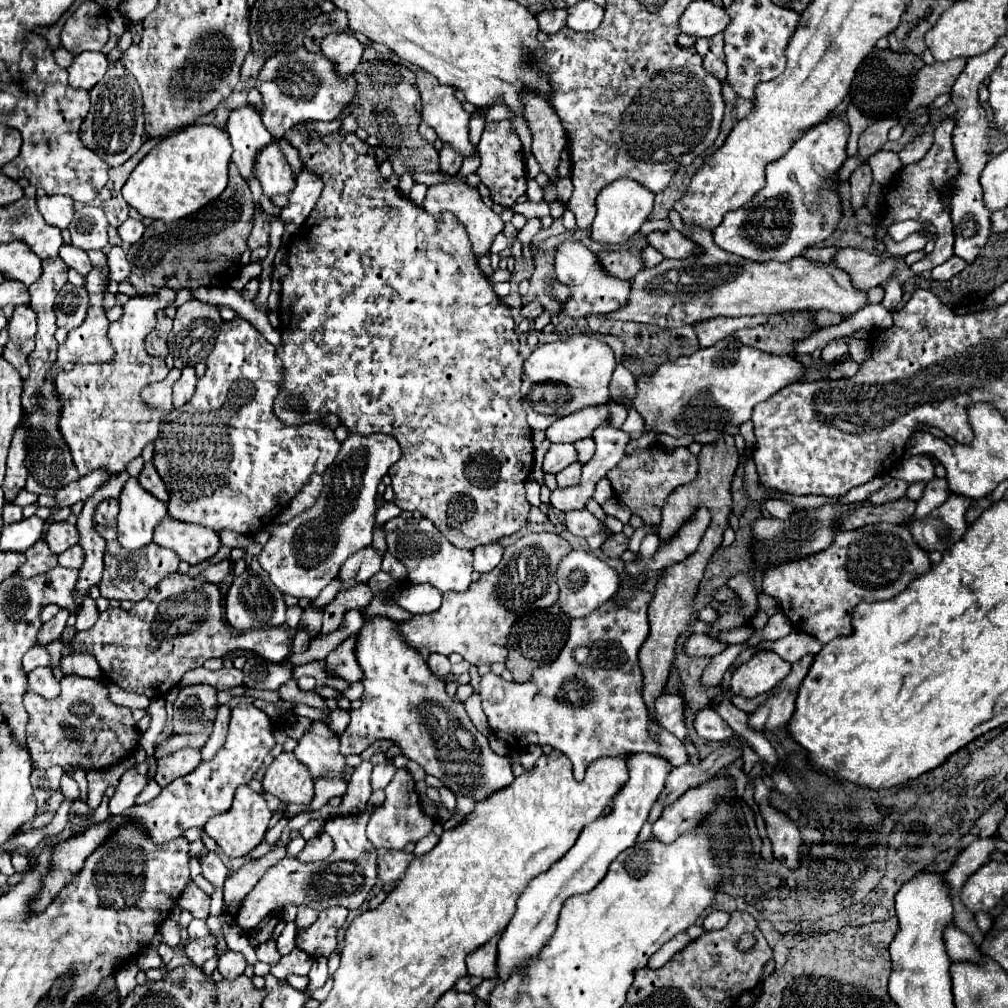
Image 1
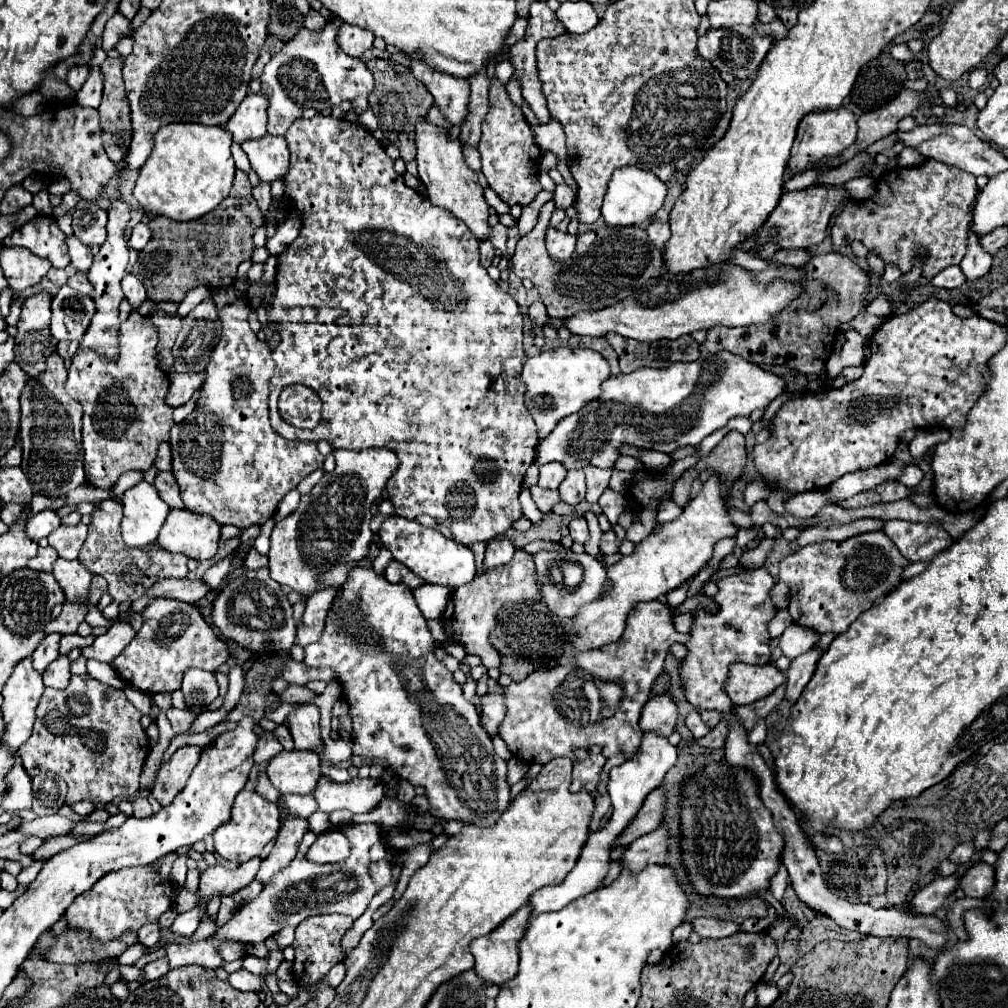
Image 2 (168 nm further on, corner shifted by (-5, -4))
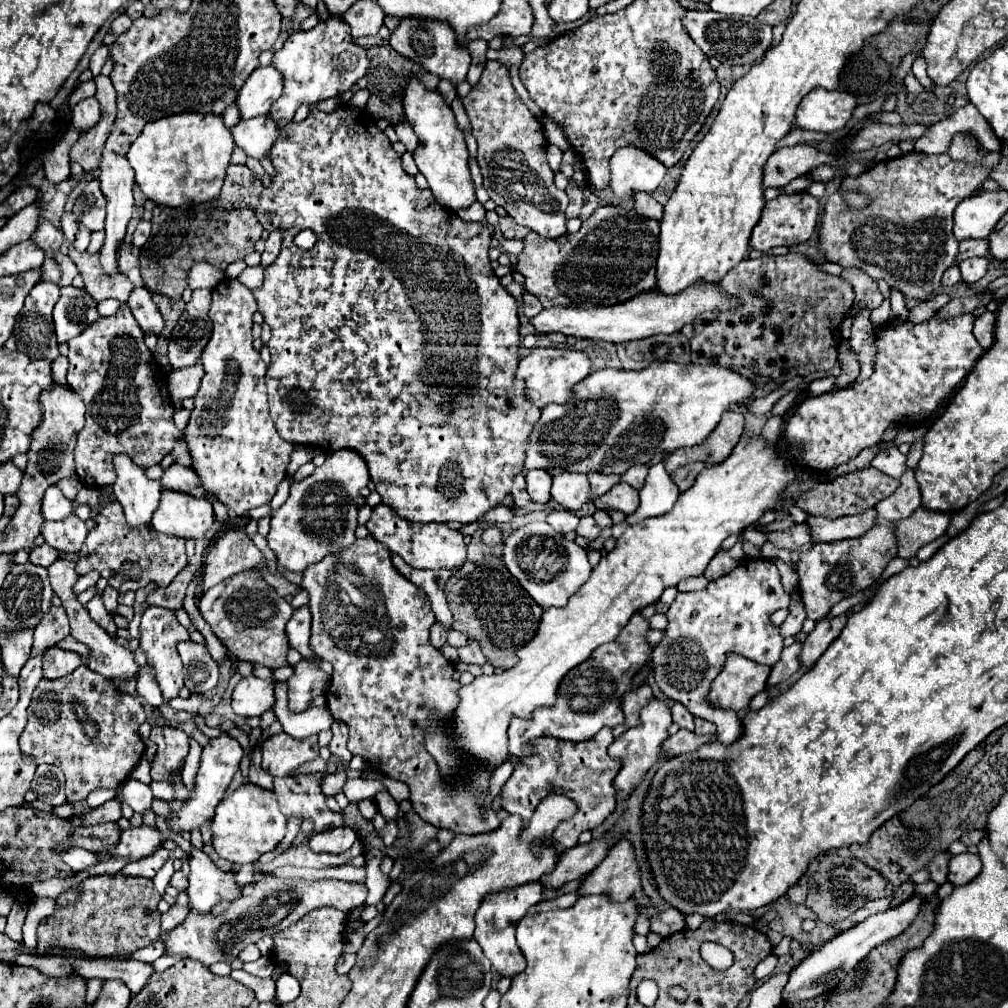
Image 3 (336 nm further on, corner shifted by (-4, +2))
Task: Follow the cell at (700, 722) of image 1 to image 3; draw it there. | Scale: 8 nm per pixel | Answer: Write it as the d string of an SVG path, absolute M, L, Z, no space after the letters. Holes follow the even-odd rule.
M674 703L670 711L672 711L672 719L674 719L674 723L678 723L682 729L694 731L694 717L688 713L688 709L684 709L684 705Z

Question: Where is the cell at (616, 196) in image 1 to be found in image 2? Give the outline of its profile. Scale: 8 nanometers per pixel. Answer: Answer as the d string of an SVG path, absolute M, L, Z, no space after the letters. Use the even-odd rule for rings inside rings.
M621 167L613 173L609 189L601 207L601 215L609 227L629 227L649 223L651 217L661 209L665 199L665 183L661 183L653 173L639 167Z

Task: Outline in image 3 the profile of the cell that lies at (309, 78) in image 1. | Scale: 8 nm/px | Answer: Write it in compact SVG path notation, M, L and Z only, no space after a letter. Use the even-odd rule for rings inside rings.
M330 17L324 23L318 23L310 31L296 31L288 37L284 47L274 53L272 65L284 75L284 93L276 99L270 109L270 117L278 127L284 127L292 121L294 111L300 105L312 105L328 97L342 95L350 91L360 77L366 75L368 57L366 49L352 41L348 25L342 17Z

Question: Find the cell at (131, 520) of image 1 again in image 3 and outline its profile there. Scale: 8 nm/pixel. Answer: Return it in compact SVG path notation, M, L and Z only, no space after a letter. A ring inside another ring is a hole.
M118 453L114 457L116 481L112 485L116 501L124 507L124 515L130 527L150 525L152 513L160 501L160 481L148 479L128 455Z

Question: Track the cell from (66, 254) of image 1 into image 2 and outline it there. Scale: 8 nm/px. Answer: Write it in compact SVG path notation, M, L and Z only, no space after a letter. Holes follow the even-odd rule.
M67 237L67 247L69 247L69 257L71 257L71 265L81 271L81 273L87 273L91 263L93 263L93 255L91 255L91 249L77 243L77 239L73 237Z

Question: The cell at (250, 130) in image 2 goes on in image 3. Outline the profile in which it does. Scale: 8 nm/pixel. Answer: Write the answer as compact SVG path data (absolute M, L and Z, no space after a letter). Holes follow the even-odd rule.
M256 67L236 97L240 117L250 119L256 115L268 115L272 103L282 95L282 87L284 79L276 67Z

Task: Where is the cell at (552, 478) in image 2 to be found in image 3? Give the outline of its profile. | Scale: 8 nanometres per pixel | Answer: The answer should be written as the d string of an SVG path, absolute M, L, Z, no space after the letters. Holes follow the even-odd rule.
M526 471L526 491L532 503L546 503L550 501L550 485L552 477L544 471Z

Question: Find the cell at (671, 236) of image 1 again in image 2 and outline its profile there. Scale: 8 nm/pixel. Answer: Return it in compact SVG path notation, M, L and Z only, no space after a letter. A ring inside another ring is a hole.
M649 223L647 233L649 233L649 241L651 241L661 253L665 253L665 245L667 245L667 241L669 241L669 237L671 237L669 223Z

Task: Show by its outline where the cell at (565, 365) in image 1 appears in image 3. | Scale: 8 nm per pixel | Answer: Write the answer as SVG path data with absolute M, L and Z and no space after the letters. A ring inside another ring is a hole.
M532 349L518 365L516 377L524 381L524 397L542 409L548 403L568 401L570 389L590 375L590 359L576 349Z

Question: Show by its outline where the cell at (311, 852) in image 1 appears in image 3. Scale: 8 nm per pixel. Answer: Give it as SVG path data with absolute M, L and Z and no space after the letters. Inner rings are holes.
M336 827L328 829L322 833L316 833L310 841L310 847L318 853L346 853L354 841L356 841L356 831L350 827Z

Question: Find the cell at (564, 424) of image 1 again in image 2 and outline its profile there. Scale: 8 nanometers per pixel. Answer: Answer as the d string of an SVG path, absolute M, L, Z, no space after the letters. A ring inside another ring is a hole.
M723 349L715 355L691 363L677 361L671 367L663 369L645 367L629 375L609 377L601 387L603 387L601 399L595 399L587 403L581 411L561 419L561 423L557 423L551 435L537 445L535 461L539 465L549 461L559 461L565 463L567 469L583 469L589 463L595 467L613 467L619 457L621 443L631 443L635 447L645 447L661 453L673 453L675 449L685 445L699 445L715 429L725 427L729 419L741 415L749 417L753 411L765 409L775 397L779 397L785 391L785 381L779 375L769 373L759 365L743 359L741 355Z

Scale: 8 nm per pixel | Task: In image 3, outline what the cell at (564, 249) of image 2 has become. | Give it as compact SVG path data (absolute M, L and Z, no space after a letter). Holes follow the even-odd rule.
M486 61L480 81L462 103L472 123L472 135L478 143L476 161L480 165L488 197L496 205L504 207L518 225L524 225L542 237L554 239L564 235L568 195L554 185L554 171L546 159L548 141L544 129L514 91L508 67L500 61Z

